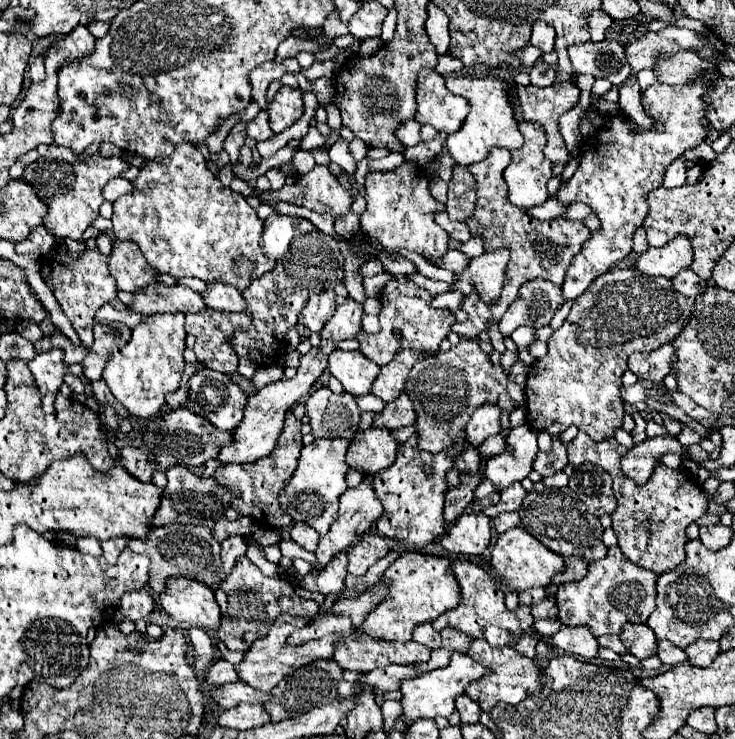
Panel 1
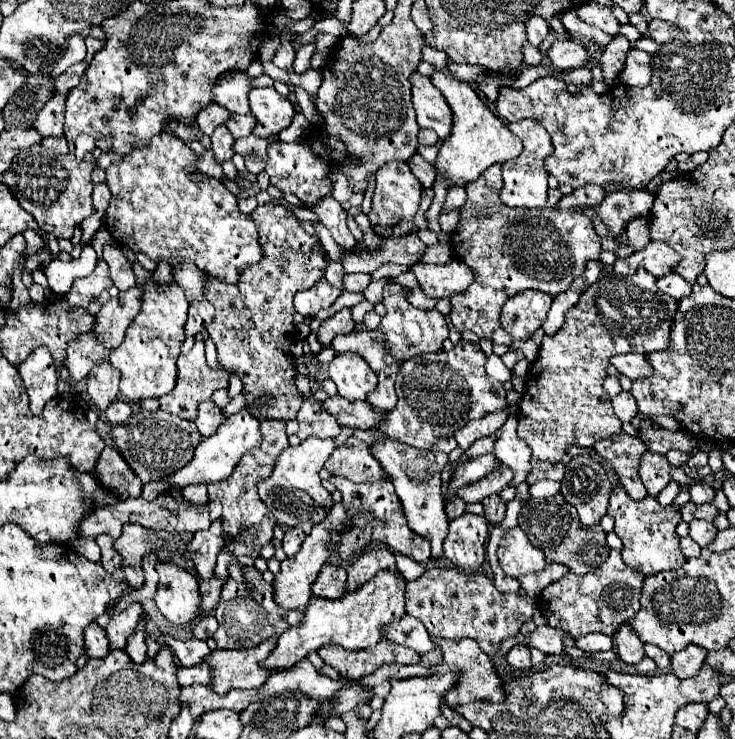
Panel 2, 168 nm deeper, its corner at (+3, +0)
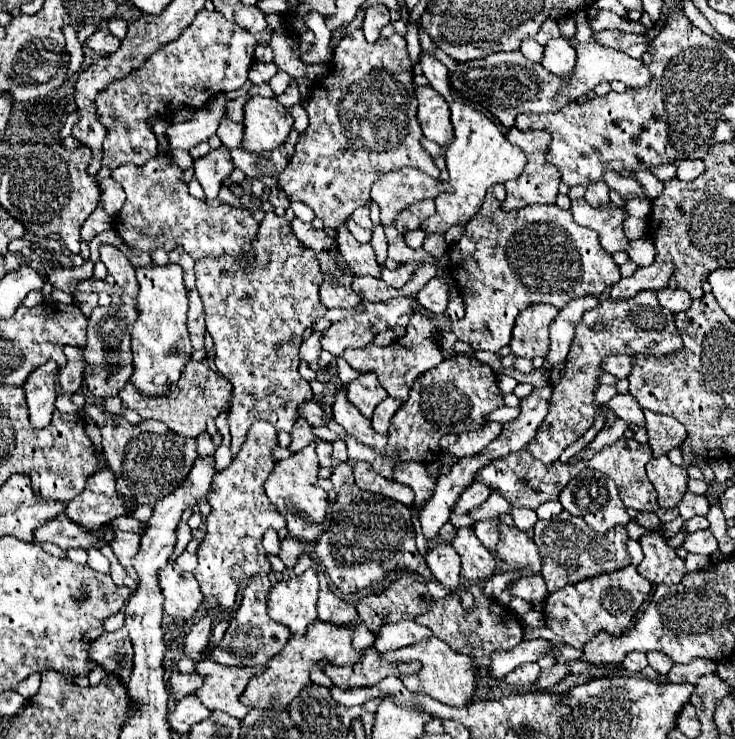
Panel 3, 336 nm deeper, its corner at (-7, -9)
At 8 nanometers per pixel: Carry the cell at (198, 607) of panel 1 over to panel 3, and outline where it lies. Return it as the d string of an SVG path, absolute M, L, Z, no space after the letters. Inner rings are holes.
M177 564L159 570L159 586L165 596L163 610L173 622L187 624L203 604L203 592L193 572L181 570Z

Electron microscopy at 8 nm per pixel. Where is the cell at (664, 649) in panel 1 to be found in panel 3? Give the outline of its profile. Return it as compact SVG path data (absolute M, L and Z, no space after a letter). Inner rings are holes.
M647 652L647 660L649 660L649 666L655 668L661 676L667 676L667 672L673 666L673 660L669 656L665 656L663 652Z

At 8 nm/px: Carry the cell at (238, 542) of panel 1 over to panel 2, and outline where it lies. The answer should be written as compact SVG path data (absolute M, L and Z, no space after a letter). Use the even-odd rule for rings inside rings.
M213 577L213 579L201 579L199 589L201 589L201 611L203 613L209 613L217 605L221 587L223 587L223 581L217 579L217 577Z

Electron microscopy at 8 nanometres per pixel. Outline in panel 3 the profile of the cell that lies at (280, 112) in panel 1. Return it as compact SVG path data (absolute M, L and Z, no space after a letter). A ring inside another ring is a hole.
M253 96L245 104L243 148L265 152L279 148L293 130L293 116L275 98Z

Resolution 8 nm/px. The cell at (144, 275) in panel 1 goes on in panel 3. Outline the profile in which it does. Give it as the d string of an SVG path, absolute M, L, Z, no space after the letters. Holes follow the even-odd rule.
M101 246L101 262L107 266L109 274L123 288L123 292L127 292L131 298L137 298L139 284L135 278L135 268L127 256L115 246Z

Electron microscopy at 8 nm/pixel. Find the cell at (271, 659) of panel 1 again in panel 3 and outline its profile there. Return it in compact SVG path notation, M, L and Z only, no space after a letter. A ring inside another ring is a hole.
M201 660L195 670L203 676L203 688L195 694L209 710L221 710L239 720L251 712L251 706L243 704L239 698L255 674L255 668L223 666L215 660Z

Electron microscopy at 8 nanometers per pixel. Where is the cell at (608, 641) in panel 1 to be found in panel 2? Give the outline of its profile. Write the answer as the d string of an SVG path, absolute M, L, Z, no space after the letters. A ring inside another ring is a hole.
M589 633L585 637L579 637L575 641L577 649L587 651L587 653L597 653L597 651L607 651L613 647L613 639L603 635L603 633Z

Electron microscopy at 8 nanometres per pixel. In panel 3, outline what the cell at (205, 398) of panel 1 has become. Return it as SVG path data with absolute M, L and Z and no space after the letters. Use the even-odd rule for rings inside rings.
M203 434L203 436L199 436L197 438L197 442L199 442L199 456L213 456L213 452L215 452L215 442L213 442L213 436L211 434Z

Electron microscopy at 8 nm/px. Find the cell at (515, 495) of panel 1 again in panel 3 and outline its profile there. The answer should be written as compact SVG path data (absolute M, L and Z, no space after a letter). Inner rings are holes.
M495 516L495 518L491 518L491 520L481 520L481 522L477 522L473 528L475 528L477 538L479 538L491 552L495 552L495 546L497 546L497 542L499 542L499 518Z

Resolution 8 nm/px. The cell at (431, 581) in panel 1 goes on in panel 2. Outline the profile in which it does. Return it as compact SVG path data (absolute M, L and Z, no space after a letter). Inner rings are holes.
M381 571L369 583L361 585L353 593L347 591L337 601L311 597L305 611L307 615L303 617L303 621L281 633L275 649L265 659L265 663L261 663L261 667L265 667L267 671L289 669L301 659L305 659L309 651L317 651L323 645L341 645L345 649L373 647L383 639L383 627L387 627L393 619L399 619L405 615L405 609L403 609L405 583L407 581L401 575L391 571Z

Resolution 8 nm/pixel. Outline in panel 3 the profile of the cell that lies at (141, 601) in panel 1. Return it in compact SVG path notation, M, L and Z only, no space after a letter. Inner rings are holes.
M125 628L101 634L89 646L89 656L97 664L101 664L107 672L115 672L127 684L133 664L133 650Z

